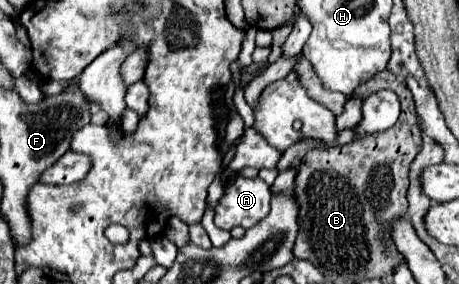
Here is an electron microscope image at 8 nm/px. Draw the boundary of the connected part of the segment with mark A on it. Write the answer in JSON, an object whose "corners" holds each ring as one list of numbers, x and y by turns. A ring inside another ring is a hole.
{"corners":[[236,177,232,185,226,185,224,197,216,205,216,227,252,227,258,223,270,207,270,187,260,179]]}

